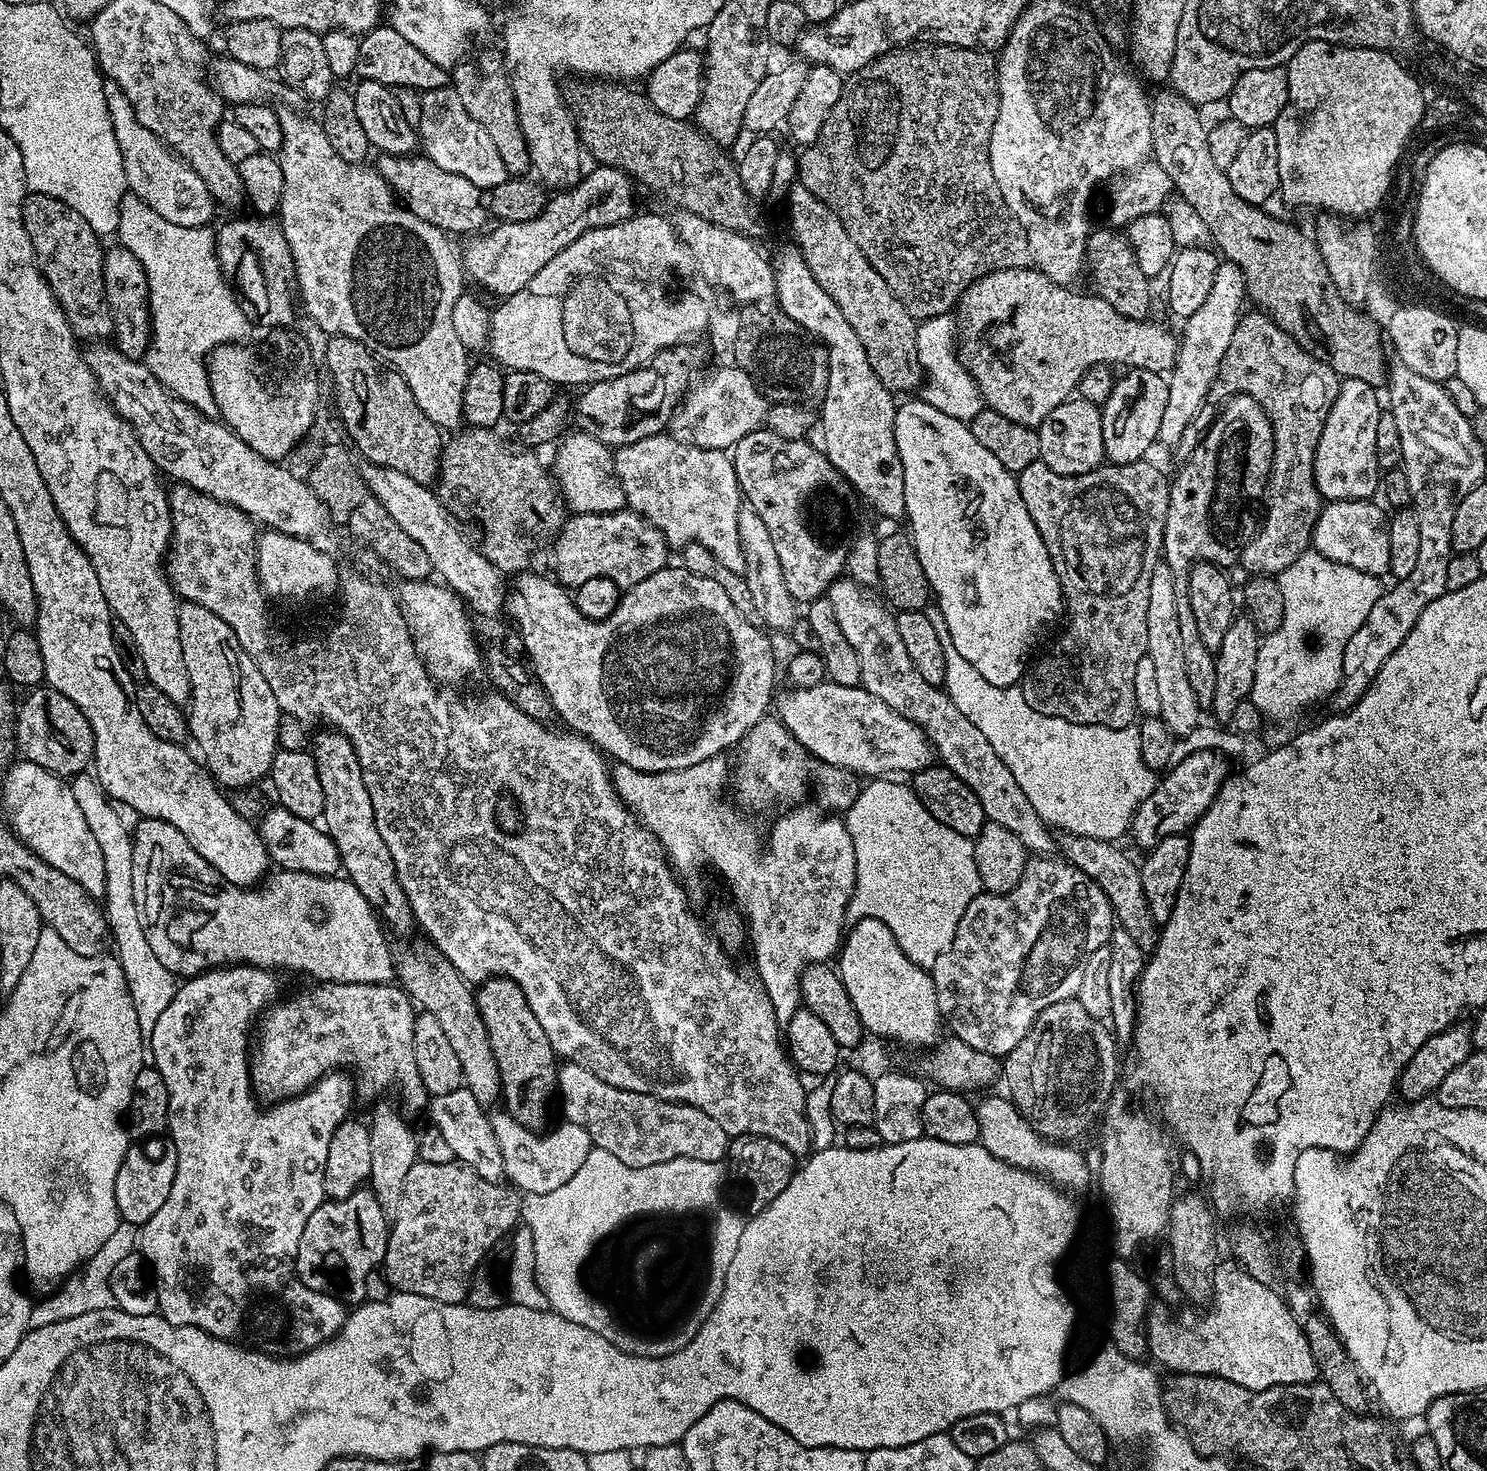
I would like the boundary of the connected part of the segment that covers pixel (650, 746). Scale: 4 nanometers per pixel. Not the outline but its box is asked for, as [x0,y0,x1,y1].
[514,566,776,772]

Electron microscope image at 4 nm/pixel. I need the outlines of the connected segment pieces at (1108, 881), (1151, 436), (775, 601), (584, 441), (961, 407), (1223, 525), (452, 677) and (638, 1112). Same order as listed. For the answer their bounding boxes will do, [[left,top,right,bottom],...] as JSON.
[[1058,834,1158,950],[1100,368,1168,464],[738,507,798,633],[554,430,626,514],[798,44,1033,422],[1162,395,1272,706],[398,579,482,684],[558,1062,730,1167]]

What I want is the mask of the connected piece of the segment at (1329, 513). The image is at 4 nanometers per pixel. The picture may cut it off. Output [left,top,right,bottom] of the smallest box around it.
[1311,500,1390,577]

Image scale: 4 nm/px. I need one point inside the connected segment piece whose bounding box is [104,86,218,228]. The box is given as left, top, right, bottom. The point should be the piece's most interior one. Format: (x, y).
(155, 174)

